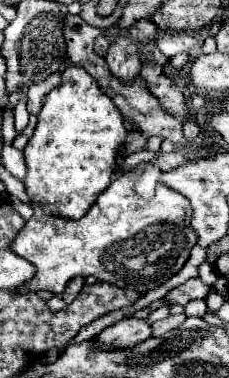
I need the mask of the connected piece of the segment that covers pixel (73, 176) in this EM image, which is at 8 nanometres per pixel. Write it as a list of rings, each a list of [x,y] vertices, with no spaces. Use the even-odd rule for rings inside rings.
[[[77,65],[65,69],[61,85],[43,97],[43,109],[39,113],[35,133],[23,149],[27,163],[27,175],[23,183],[31,203],[43,205],[43,211],[47,215],[63,219],[81,219],[95,203],[97,195],[105,191],[111,183],[109,177],[113,175],[117,151],[123,145],[125,137],[127,129],[123,127],[123,115],[119,113],[119,109],[115,109],[113,101],[109,101],[109,97],[99,89],[95,79]]]

